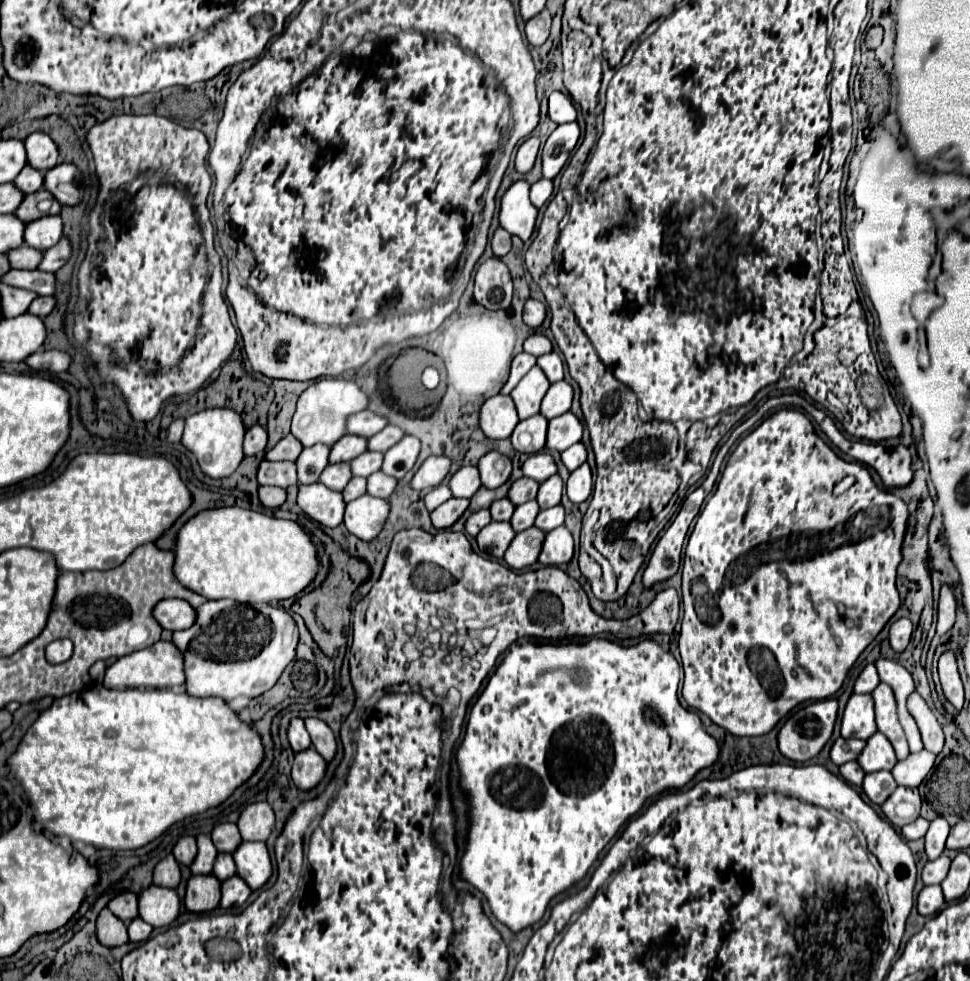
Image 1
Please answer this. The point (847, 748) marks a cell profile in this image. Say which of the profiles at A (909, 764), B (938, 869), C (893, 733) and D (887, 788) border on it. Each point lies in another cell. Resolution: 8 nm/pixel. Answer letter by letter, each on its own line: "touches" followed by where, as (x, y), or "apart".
A: apart
B: apart
C: apart
D: apart

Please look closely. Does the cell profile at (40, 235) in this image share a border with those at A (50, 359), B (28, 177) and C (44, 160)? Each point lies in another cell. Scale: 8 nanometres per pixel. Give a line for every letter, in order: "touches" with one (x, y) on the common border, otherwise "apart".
A: apart
B: apart
C: apart

